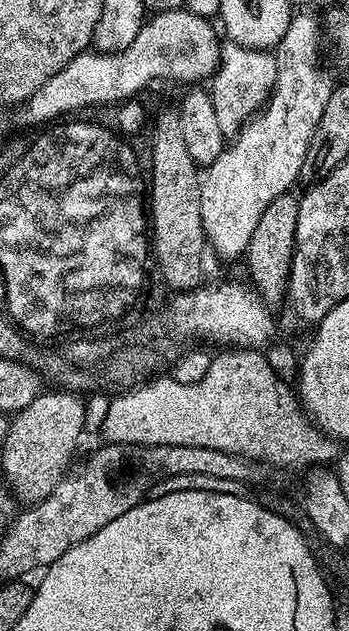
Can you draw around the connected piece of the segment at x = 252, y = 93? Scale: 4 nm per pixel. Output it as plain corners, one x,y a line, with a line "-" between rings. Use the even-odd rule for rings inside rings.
232,42
222,43
221,61
211,77
207,91
215,108
216,120
226,138
236,136
245,121
264,108
265,103
269,101
270,92
273,91
276,77
277,57
272,51
260,52

